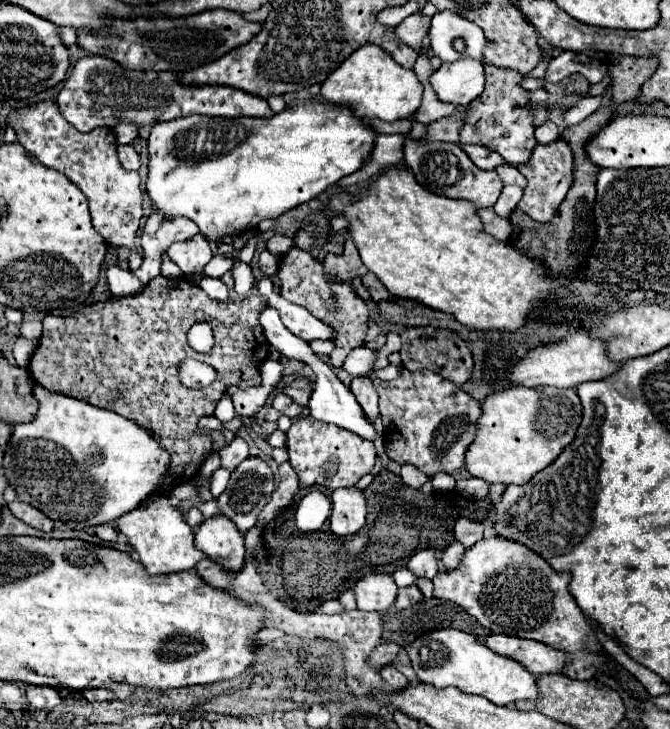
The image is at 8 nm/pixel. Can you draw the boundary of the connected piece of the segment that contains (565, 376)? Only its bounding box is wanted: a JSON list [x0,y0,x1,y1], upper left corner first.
[509,331,619,389]

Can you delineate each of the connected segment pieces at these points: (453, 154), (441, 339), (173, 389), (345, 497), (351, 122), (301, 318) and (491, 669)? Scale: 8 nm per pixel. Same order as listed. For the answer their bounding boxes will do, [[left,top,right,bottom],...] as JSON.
[[405,139,503,209],[401,327,473,385],[29,277,269,483],[331,489,367,535],[147,101,375,243],[267,293,335,341],[407,629,537,705]]

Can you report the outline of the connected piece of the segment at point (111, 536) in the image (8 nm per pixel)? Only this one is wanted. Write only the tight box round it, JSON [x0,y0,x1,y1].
[93,525,119,541]

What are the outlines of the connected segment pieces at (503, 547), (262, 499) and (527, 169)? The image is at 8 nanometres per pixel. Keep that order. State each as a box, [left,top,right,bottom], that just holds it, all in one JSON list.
[[433,537,615,681],[217,457,273,533],[517,139,574,223]]

